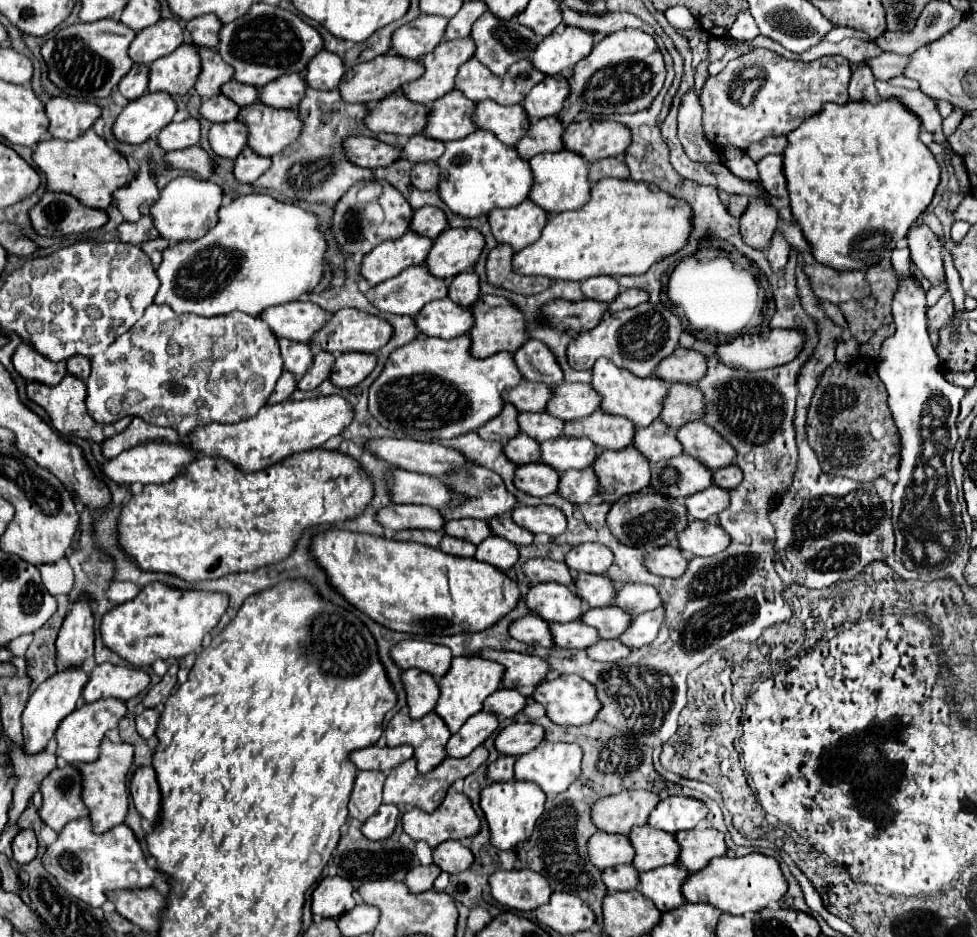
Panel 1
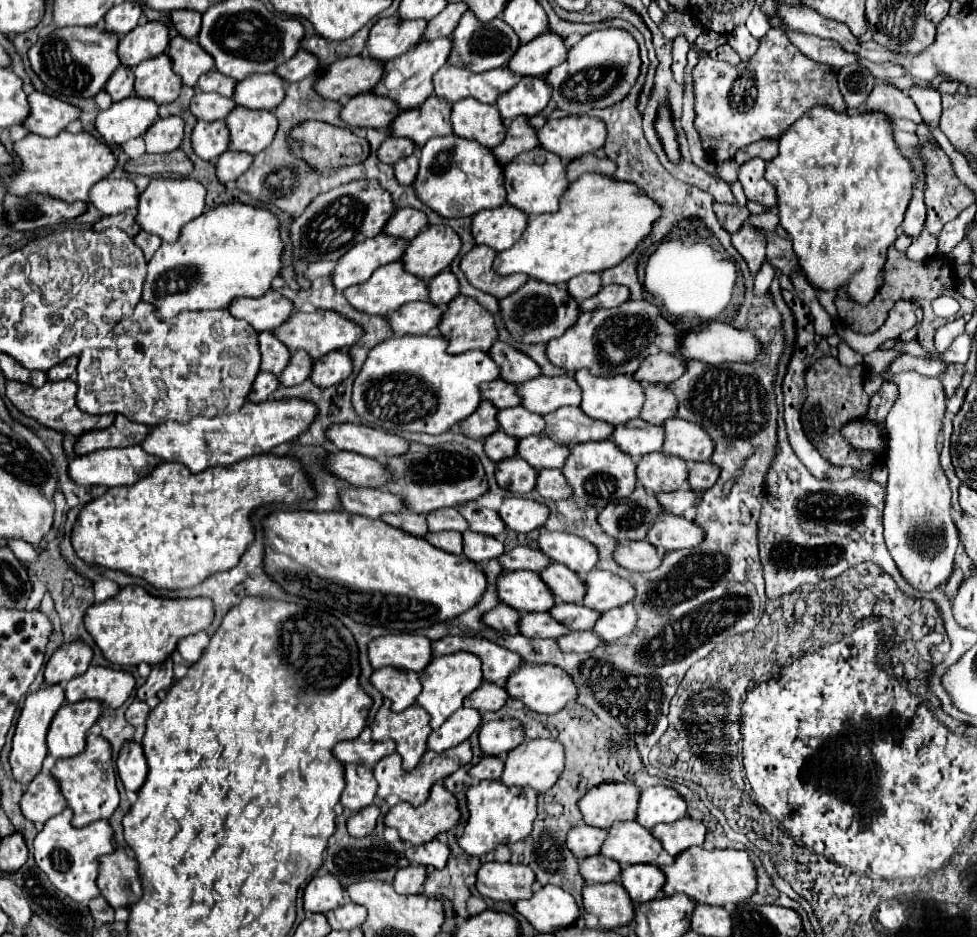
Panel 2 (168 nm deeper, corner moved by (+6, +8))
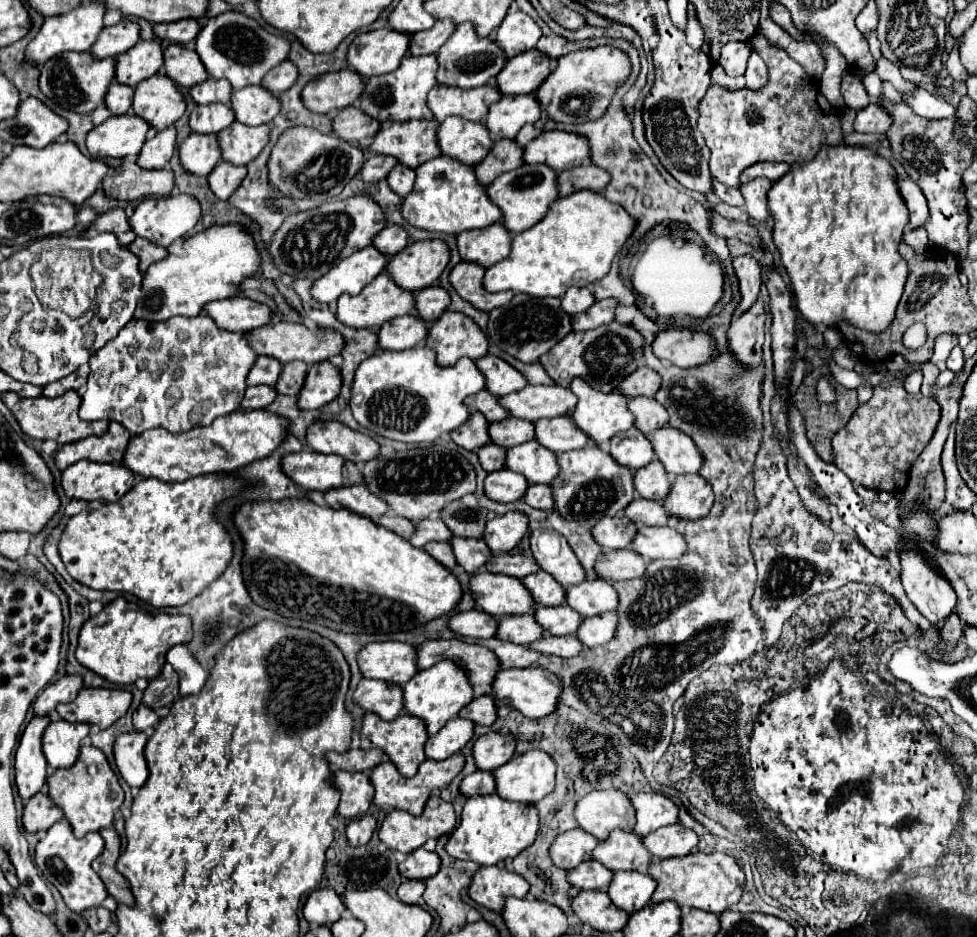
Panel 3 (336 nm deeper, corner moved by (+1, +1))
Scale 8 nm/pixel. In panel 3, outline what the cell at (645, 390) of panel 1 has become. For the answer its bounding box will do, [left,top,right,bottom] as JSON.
[571,378,635,444]

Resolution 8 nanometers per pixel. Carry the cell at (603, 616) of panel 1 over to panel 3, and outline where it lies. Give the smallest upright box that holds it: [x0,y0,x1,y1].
[533,604,581,636]

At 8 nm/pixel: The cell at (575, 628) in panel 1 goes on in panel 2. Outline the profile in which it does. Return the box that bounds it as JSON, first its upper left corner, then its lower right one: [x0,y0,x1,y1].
[520,613,570,639]

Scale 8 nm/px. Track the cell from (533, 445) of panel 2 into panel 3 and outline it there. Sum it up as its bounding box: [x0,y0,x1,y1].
[505,440,559,484]

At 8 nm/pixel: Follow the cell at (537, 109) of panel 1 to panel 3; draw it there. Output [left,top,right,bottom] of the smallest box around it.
[487,94,541,140]

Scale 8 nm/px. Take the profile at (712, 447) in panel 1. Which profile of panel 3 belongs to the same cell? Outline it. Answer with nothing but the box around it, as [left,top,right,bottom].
[651,428,703,476]

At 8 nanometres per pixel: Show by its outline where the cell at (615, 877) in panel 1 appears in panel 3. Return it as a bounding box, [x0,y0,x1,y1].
[567,860,613,890]

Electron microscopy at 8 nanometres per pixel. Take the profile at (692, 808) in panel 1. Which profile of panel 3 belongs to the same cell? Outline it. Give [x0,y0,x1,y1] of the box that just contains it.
[631,792,679,836]

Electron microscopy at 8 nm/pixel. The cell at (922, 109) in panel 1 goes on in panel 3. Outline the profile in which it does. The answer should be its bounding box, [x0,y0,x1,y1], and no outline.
[855,104,891,132]

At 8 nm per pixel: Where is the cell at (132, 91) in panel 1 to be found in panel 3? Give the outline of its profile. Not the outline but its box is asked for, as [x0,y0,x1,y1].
[105,82,133,116]

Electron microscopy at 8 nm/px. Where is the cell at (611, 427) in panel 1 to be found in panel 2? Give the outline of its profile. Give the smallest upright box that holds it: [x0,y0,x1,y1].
[546,407,614,445]

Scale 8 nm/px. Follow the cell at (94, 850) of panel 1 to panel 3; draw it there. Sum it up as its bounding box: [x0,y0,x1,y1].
[35,820,107,914]

